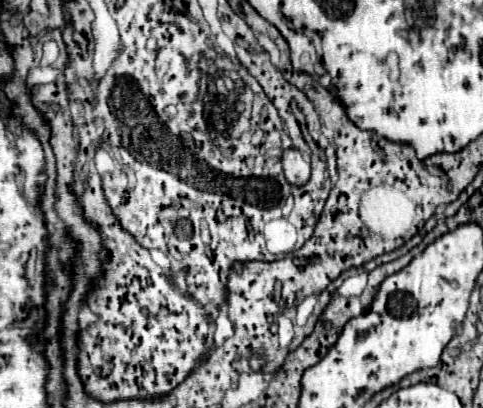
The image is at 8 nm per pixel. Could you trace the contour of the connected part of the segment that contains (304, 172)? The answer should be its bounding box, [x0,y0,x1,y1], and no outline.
[283,148,311,186]

